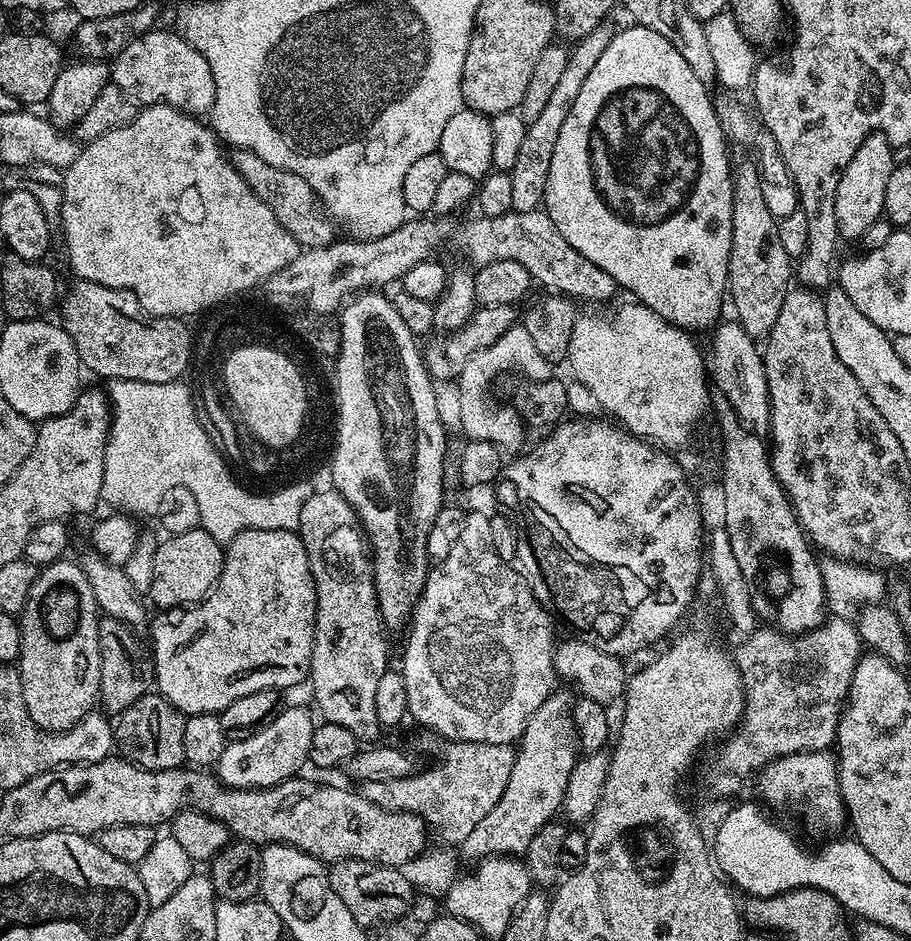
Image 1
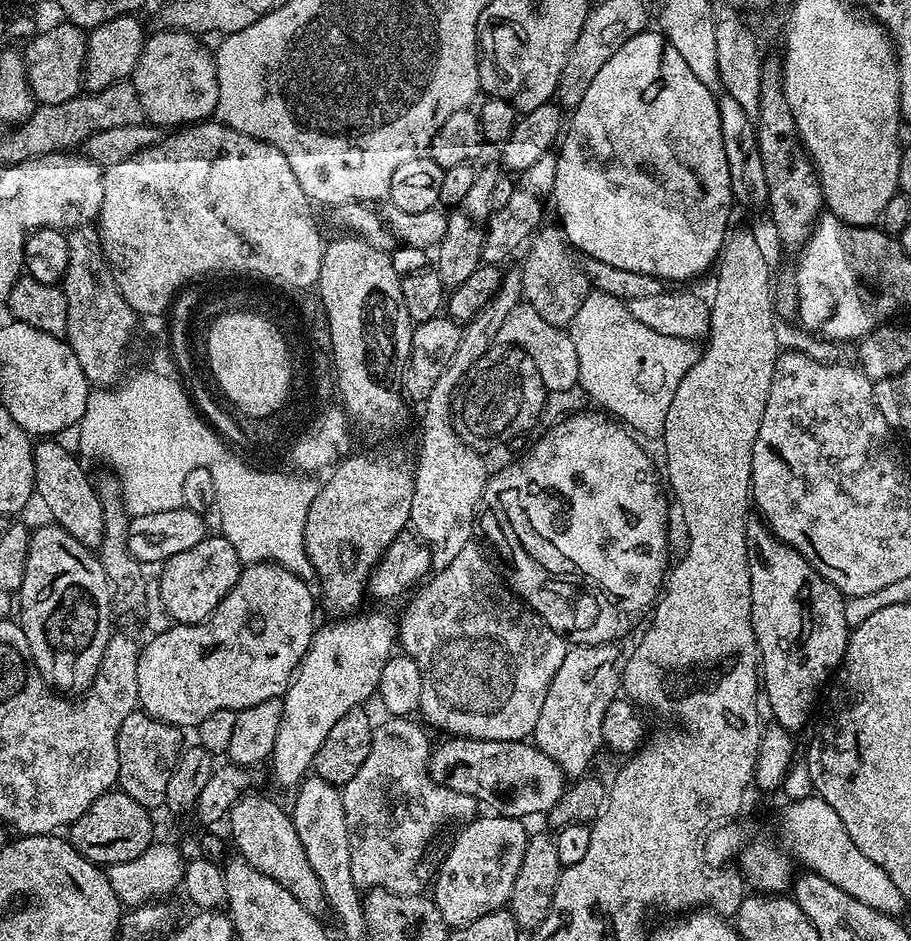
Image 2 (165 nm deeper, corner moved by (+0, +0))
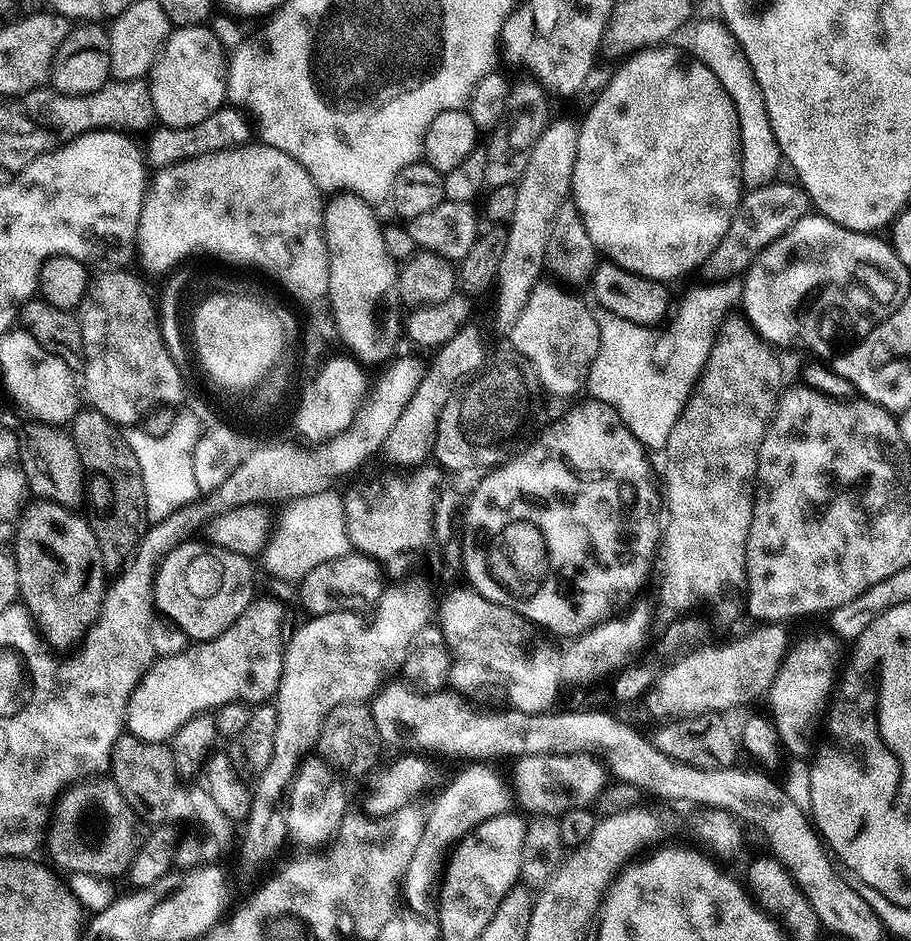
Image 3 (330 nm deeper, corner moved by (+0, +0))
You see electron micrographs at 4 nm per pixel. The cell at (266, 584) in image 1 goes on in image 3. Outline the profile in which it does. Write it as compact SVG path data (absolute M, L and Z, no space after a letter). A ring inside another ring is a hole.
M253 599L252 604L214 640L193 643L185 652L174 656L161 656L148 667L148 672L138 682L138 686L130 694L126 728L129 733L146 742L171 741L173 734L190 718L209 710L220 708L235 700L249 706L259 706L271 701L280 685L280 675L284 665L284 646L286 632L280 627L284 624L284 612L272 600Z

